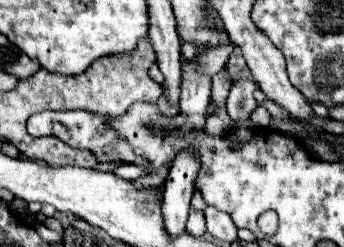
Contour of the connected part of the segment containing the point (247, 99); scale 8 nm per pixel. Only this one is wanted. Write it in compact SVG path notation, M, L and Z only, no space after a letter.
M237 78L231 86L229 98L227 98L227 114L233 122L241 122L247 120L249 114L255 110L255 98L253 98L253 90L257 88L257 84L249 78Z

